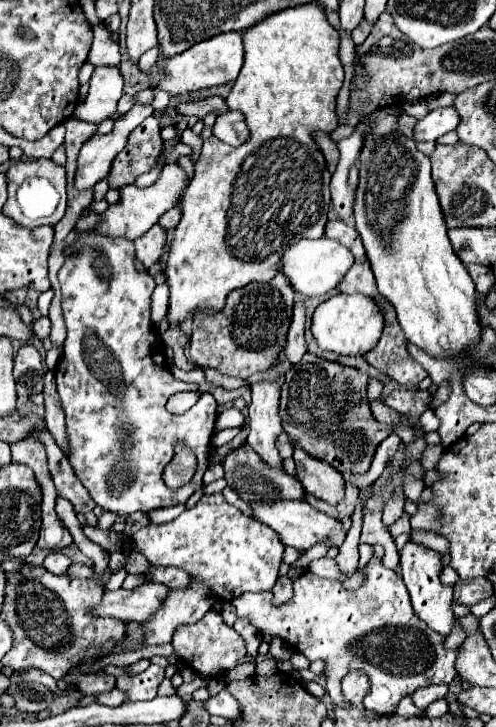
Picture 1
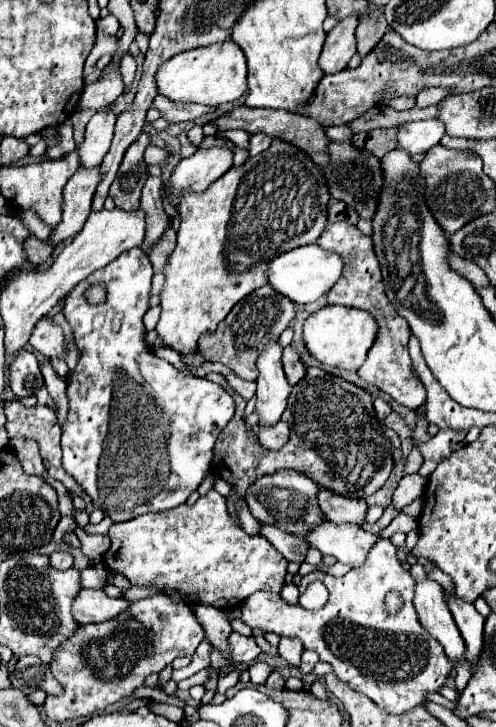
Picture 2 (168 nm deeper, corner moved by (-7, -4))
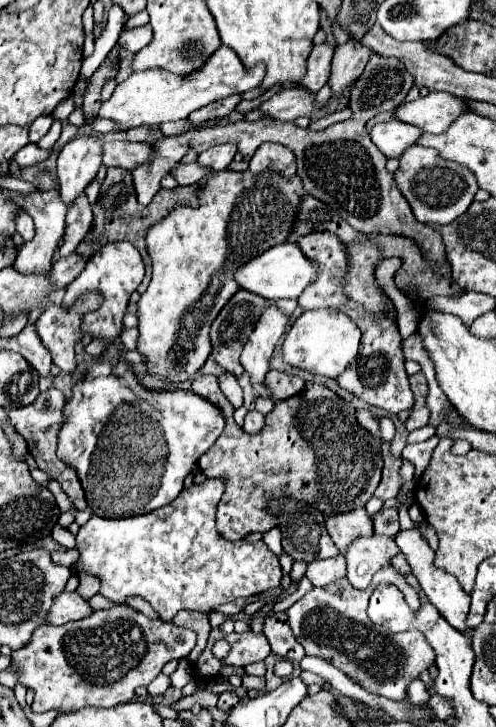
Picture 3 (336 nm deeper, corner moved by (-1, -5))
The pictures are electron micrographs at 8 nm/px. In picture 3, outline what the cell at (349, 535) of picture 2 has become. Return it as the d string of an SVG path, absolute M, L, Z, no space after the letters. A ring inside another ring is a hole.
M373 533L371 537L355 539L345 549L347 561L347 579L353 587L365 589L373 577L373 573L391 561L393 555L399 553L399 547L391 537Z

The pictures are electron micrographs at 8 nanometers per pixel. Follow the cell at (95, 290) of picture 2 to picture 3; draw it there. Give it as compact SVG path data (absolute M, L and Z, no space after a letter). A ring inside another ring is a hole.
M89 291L81 295L77 303L73 303L71 309L63 309L61 305L49 303L41 317L37 319L37 335L43 341L43 345L49 349L53 363L65 371L73 373L75 369L75 343L81 339L81 315L95 311L101 307L101 295L95 291Z

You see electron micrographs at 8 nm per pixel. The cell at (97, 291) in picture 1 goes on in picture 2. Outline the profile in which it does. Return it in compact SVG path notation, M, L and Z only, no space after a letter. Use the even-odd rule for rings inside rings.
M137 246L117 256L117 260L109 262L105 268L81 280L67 294L63 304L63 316L73 328L75 344L81 354L79 364L73 370L67 386L69 412L65 424L61 426L63 468L91 496L93 506L103 510L103 514L109 516L113 522L131 520L147 512L171 510L183 504L209 474L209 462L213 458L217 436L235 414L235 404L227 390L213 382L207 382L205 378L185 374L183 370L177 370L169 362L159 360L151 354L151 348L143 340L143 314L149 308L147 302L151 276L153 270L147 252ZM95 282L105 284L109 290L109 300L99 306L91 306L83 296L85 290ZM119 310L123 312L123 324L119 332L113 332L111 320Z

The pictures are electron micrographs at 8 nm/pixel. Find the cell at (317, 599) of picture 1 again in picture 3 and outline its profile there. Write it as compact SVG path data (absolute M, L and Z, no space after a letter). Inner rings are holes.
M387 563L385 567L381 567L381 571L377 571L377 575L373 575L367 589L353 589L351 583L343 577L339 579L339 593L329 593L323 587L313 587L297 603L293 603L285 611L285 615L295 639L305 647L307 655L329 661L333 667L343 671L349 679L353 679L373 695L401 701L407 697L409 683L423 671L429 671L431 665L435 665L435 651L427 645L421 631L393 633L383 631L381 627L371 623L371 619L367 617L367 601L379 583L397 585L403 591L410 608L413 611L419 609L421 602L417 591L391 563Z

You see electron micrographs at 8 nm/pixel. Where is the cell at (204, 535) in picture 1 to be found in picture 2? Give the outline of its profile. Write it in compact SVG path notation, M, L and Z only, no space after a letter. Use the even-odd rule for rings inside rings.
M209 490L193 506L181 504L167 512L151 512L127 522L117 522L109 528L107 536L111 538L111 546L103 556L107 570L121 574L133 586L151 586L177 602L205 604L227 610L235 608L257 590L281 592L285 584L287 560L273 548L267 538L245 534L245 530L229 518L225 498L215 490Z

